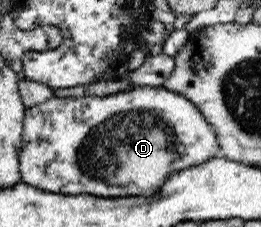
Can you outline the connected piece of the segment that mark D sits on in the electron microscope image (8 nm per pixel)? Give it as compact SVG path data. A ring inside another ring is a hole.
M142 86L104 98L56 98L24 112L21 180L48 193L118 198L156 194L172 173L218 154L216 133L199 107L163 87Z

